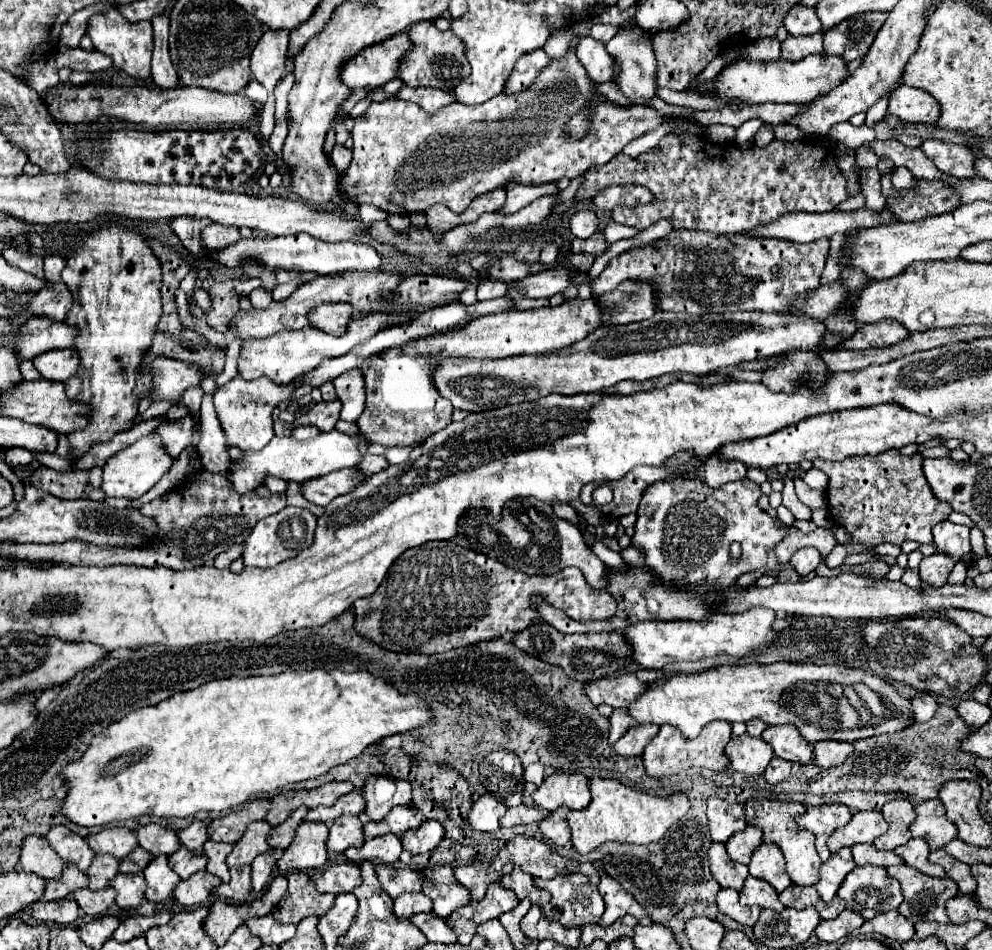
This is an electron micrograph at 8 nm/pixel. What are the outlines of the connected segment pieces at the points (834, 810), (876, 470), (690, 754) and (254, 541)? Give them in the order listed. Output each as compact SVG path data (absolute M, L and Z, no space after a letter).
M822 804L822 806L806 808L806 812L796 818L796 822L800 828L810 830L816 836L816 850L822 862L826 862L830 858L830 850L826 846L828 836L836 828L846 826L850 818L852 818L852 812L846 804Z
M886 450L876 456L846 458L842 462L814 460L814 466L830 476L828 508L832 520L852 534L852 542L876 546L882 542L902 544L904 540L918 540L932 544L932 526L948 520L952 506L938 502L930 490L924 472L922 456L904 456L900 450Z
M722 720L710 722L708 726L704 726L700 730L698 738L694 738L694 740L686 740L676 726L662 724L660 732L656 734L656 738L650 740L646 750L642 752L642 762L644 762L646 772L650 776L654 776L654 778L672 776L672 774L678 774L680 770L692 768L692 766L704 766L708 770L720 772L720 770L724 770L728 766L728 758L724 754L724 746L730 742L730 736L732 736L730 724L722 722Z
M286 506L278 514L268 516L254 526L252 534L246 540L244 564L256 566L256 568L272 568L272 566L276 566L288 558L294 558L298 552L312 546L314 530L316 530L316 516L310 510Z

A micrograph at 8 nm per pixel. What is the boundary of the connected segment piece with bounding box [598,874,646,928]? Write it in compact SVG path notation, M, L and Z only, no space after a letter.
M602 874L598 888L600 888L600 894L602 894L604 902L606 902L606 910L604 910L604 914L602 914L600 922L598 922L600 926L606 928L606 926L610 926L610 922L614 922L614 920L618 920L618 918L622 918L626 914L630 914L630 916L634 916L638 920L646 918L646 910L608 874Z

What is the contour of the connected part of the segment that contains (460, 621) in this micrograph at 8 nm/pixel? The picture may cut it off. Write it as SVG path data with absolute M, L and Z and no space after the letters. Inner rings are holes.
M446 540L406 550L380 588L370 598L354 602L356 630L386 650L440 654L502 638L506 632L520 632L540 622L540 612L532 602L534 594L572 620L606 620L616 612L612 594L588 586L578 568L564 568L552 576L528 576ZM422 568L426 574L422 574ZM424 588L430 590L428 596Z

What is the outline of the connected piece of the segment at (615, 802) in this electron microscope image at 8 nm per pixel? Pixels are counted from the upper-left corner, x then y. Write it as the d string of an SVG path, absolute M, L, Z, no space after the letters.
M594 776L590 780L590 792L592 792L592 802L582 810L576 812L570 810L566 816L566 822L572 832L572 844L580 854L588 854L608 840L630 842L630 844L656 842L674 824L674 814L686 814L690 808L690 802L682 792L676 792L668 798L650 796L630 786L624 786L614 778Z

